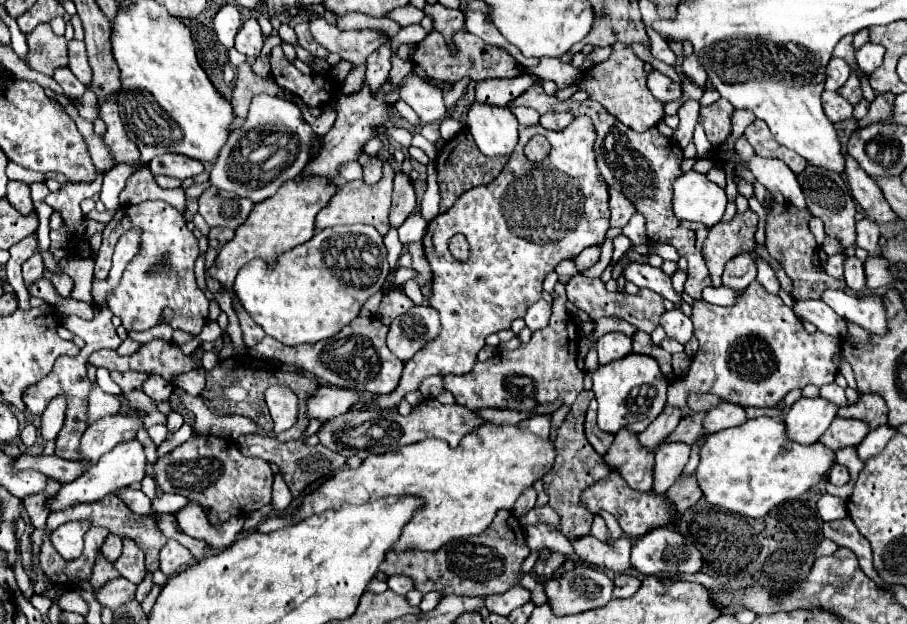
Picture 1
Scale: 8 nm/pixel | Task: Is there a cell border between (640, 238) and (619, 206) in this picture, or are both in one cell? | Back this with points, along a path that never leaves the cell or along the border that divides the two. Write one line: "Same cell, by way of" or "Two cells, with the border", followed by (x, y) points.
Two cells, with the border (621, 229), (624, 229), (626, 227), (626, 224), (628, 224), (628, 222), (632, 219), (632, 216), (634, 216), (634, 214), (637, 213)

